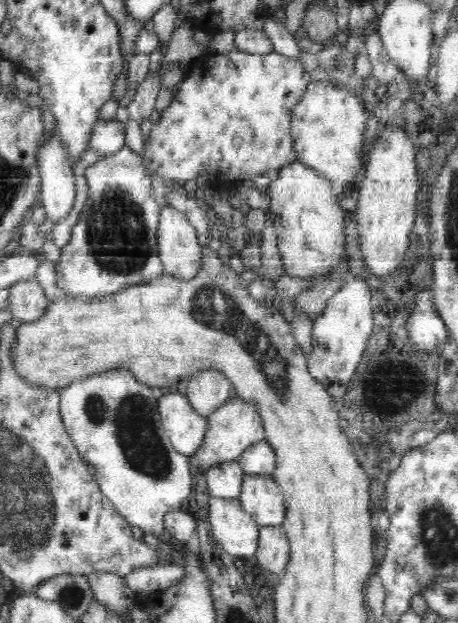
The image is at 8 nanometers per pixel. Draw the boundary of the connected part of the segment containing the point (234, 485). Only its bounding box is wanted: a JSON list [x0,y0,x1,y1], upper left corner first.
[202,460,245,500]

